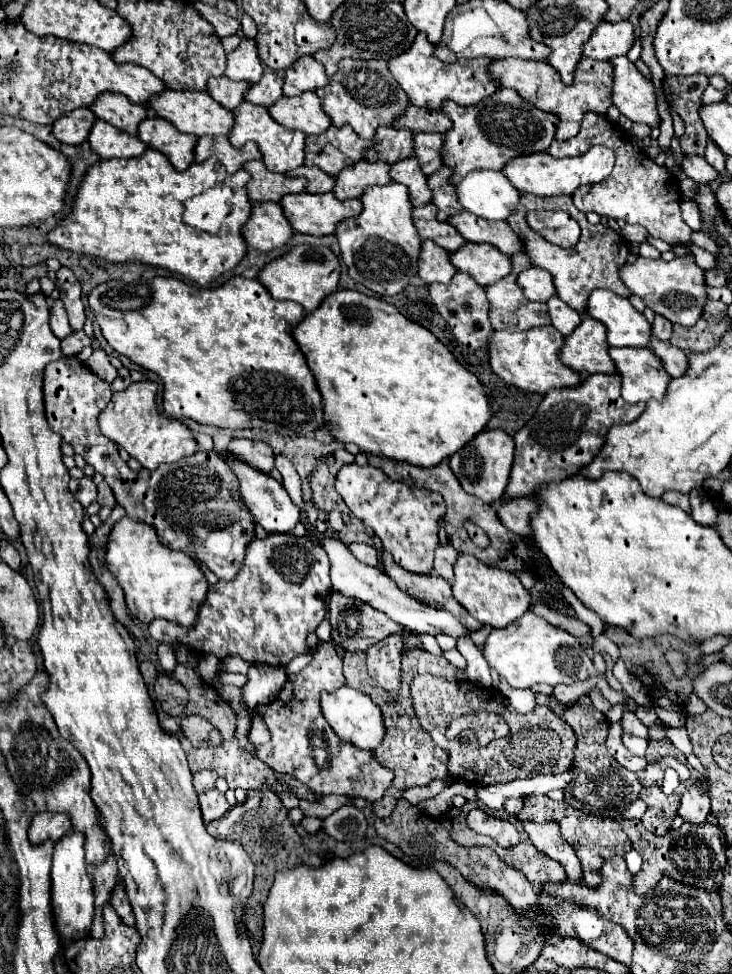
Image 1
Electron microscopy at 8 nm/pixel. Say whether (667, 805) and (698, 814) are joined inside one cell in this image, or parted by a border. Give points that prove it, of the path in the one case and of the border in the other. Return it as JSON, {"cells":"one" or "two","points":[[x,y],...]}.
{"cells":"two","points":[[678,815],[678,809],[681,806],[681,796],[683,796],[685,790],[691,788],[697,780],[701,780],[702,784],[706,785]]}

